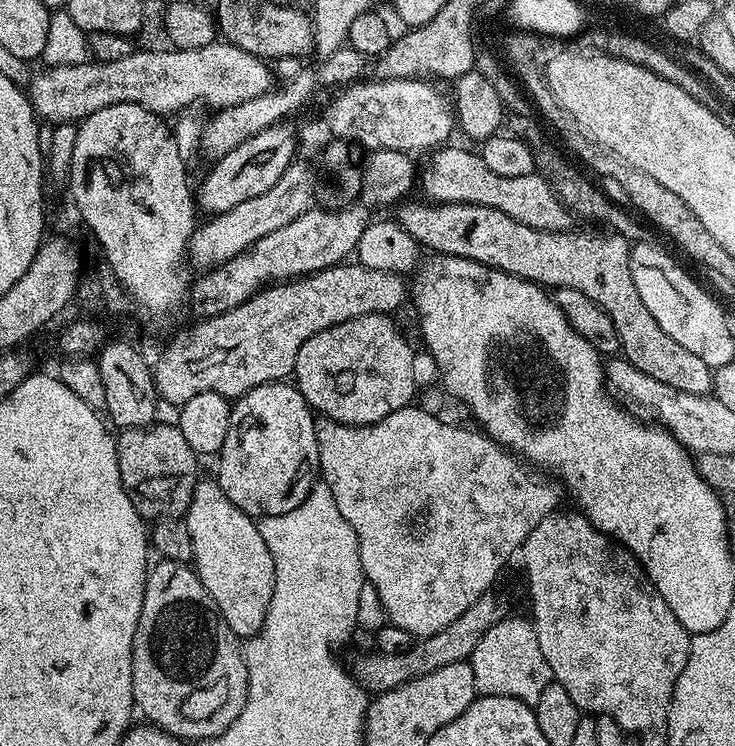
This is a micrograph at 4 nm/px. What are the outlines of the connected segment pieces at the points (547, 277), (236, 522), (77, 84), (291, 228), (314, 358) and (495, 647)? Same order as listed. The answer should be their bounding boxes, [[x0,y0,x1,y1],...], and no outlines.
[[398,203,713,396],[183,478,274,638],[26,38,274,125],[190,148,418,318],[294,314,417,424],[470,614,553,706]]

